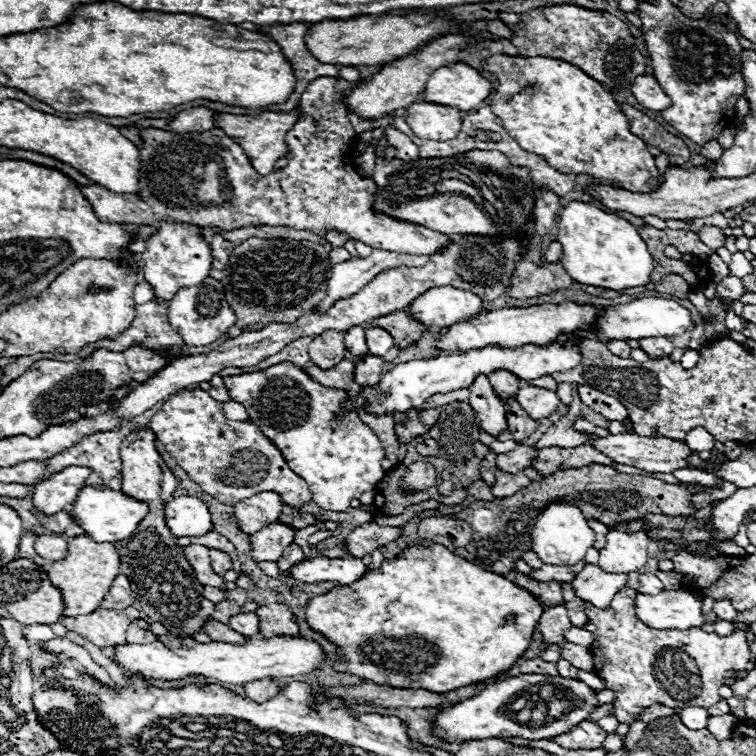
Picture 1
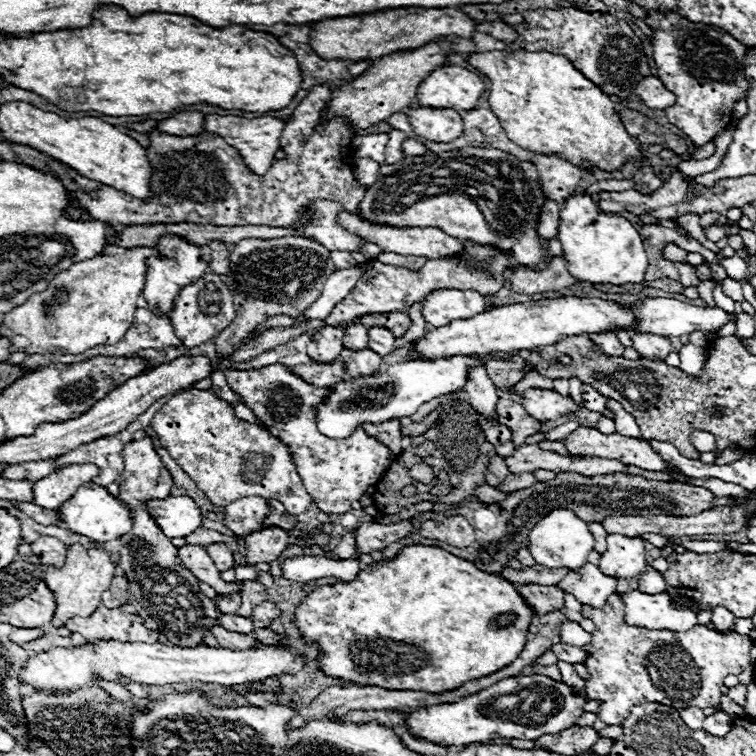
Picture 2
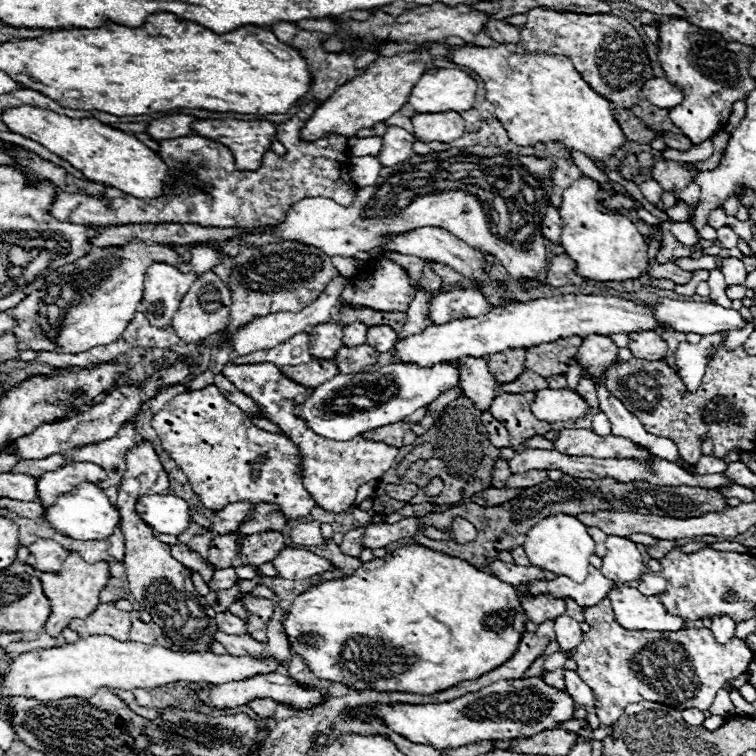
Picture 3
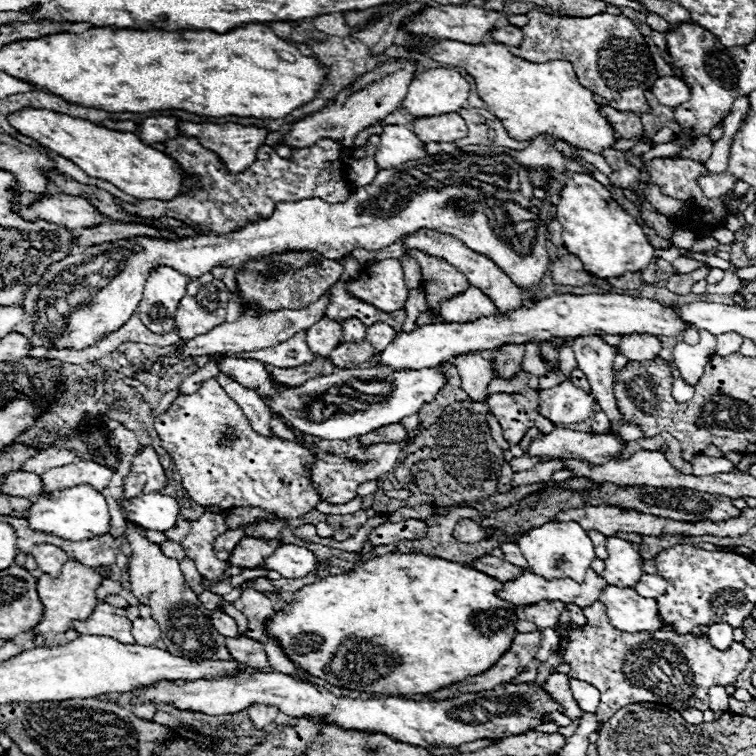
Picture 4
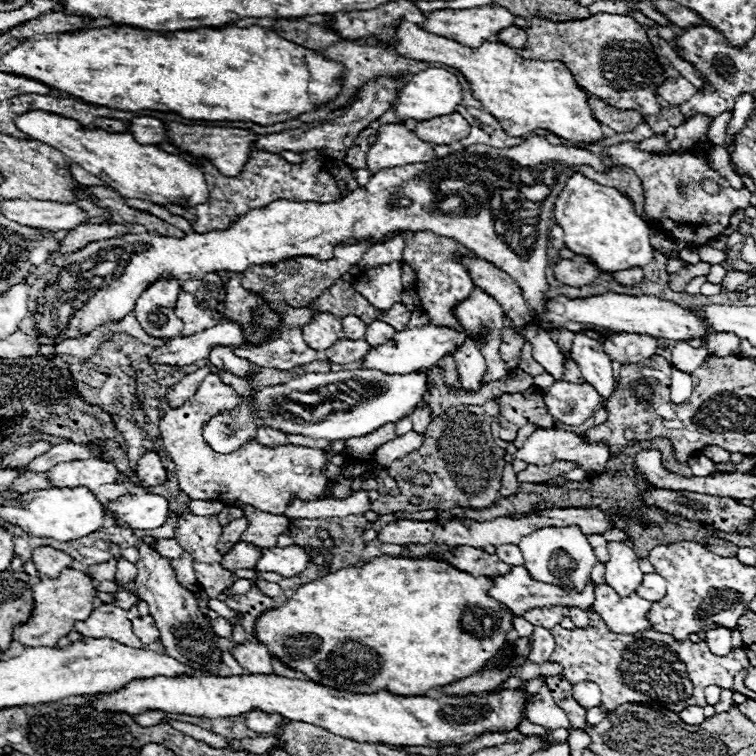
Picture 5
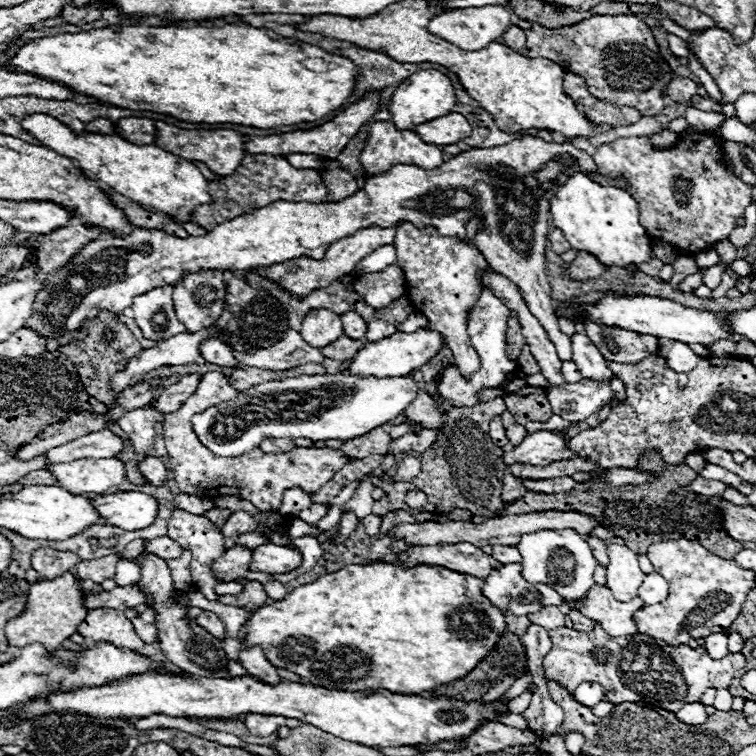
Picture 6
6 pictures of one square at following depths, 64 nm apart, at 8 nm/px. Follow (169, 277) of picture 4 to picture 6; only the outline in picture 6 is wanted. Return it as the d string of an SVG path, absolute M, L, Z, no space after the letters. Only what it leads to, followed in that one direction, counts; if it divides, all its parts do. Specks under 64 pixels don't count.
M162 286L140 294L132 302L132 310L138 328L148 340L162 342L166 338L172 338L174 334L186 332L186 326L182 326L182 322L174 314L172 286Z

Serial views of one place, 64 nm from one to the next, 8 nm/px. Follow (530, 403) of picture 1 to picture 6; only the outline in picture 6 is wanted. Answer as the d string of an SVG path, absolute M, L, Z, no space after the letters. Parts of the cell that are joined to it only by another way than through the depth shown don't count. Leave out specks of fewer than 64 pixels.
M582 378L574 384L562 384L560 388L548 388L548 398L552 412L564 420L586 420L590 414L598 412L604 404L614 398L610 380L596 382Z

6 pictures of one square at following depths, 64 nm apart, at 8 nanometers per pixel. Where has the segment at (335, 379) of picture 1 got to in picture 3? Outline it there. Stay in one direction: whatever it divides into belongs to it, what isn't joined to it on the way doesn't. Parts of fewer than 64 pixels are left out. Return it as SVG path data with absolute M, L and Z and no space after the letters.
M314 358L310 364L300 366L282 366L280 372L290 378L292 382L298 382L302 386L318 386L338 374L338 366L334 360L320 360Z

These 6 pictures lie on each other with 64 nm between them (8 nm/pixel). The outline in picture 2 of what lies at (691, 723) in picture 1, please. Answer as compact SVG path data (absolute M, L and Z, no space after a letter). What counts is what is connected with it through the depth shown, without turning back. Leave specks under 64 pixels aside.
M690 706L690 708L682 710L680 716L682 716L684 724L686 724L688 728L692 728L692 730L700 730L700 728L702 728L702 722L704 722L704 718L706 718L704 712L698 710L696 706Z

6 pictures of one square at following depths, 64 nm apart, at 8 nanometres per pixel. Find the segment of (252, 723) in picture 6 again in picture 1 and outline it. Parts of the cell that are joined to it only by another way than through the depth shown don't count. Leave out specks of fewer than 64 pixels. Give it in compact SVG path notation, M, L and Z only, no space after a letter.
M270 678L266 680L256 680L256 682L250 682L250 684L244 684L244 694L254 700L254 702L266 702L270 698L274 698L278 694L278 686L276 682L272 682Z

